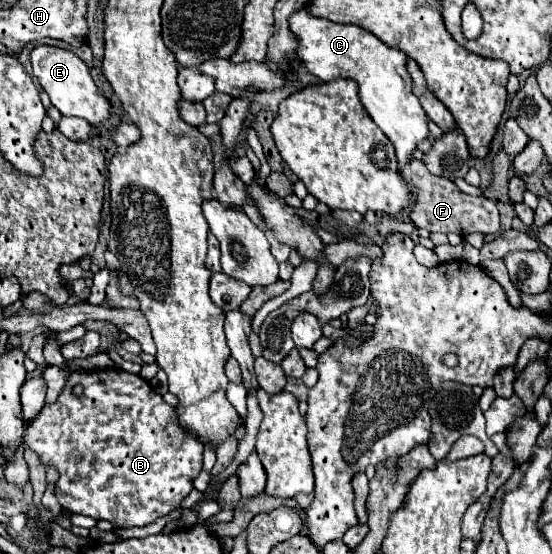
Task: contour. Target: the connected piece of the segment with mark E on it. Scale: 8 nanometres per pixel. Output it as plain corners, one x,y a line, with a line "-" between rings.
37,45
31,51
31,65
33,65
33,73
39,85
45,89
51,103
61,111
61,115
75,115
75,117
85,119
91,125
99,125
109,119
111,101
103,97
103,93
97,89
89,73
89,67
75,53
59,49
59,47

